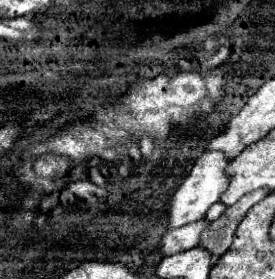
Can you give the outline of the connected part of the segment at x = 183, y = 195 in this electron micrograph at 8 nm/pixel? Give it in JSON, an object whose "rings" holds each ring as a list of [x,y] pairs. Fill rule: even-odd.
{"rings":[[[210,150],[204,152],[194,168],[190,170],[190,174],[186,176],[186,180],[180,184],[178,192],[174,192],[172,202],[170,202],[170,228],[176,226],[184,226],[188,222],[194,222],[198,218],[202,218],[206,214],[206,210],[220,200],[220,196],[226,192],[226,186],[230,184],[230,176],[226,176],[226,166],[232,162],[232,158],[228,158],[224,152],[220,150]]]}

